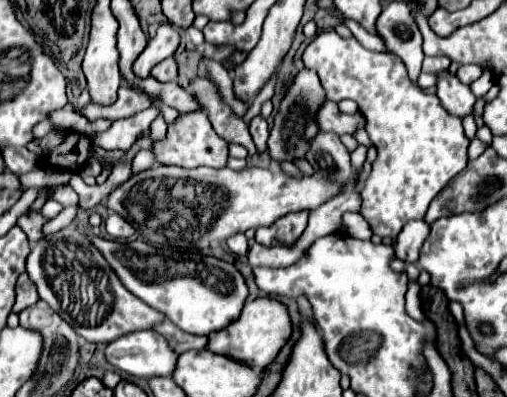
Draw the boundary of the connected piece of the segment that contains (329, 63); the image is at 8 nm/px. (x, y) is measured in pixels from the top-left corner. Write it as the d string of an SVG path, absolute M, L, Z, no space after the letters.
M334 30L316 34L316 38L306 46L302 62L308 70L318 72L322 88L326 92L326 100L340 102L344 98L350 98L358 104L360 112L364 114L368 136L372 144L378 148L378 158L372 164L372 172L364 184L364 190L360 192L360 214L368 222L372 234L378 234L380 238L388 236L394 240L408 220L424 218L434 196L450 182L450 178L454 178L466 168L470 140L464 134L462 118L444 112L434 92L414 86L406 74L406 66L398 56L374 54L366 50L356 38L342 38Z

